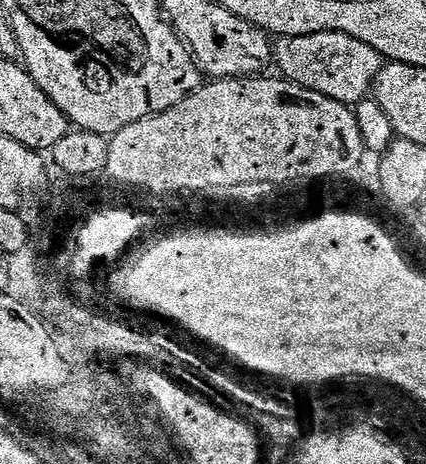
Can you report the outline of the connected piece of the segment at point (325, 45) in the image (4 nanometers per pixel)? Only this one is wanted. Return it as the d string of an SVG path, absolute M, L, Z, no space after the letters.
M322 31L313 35L293 35L282 40L283 43L277 47L277 67L281 70L282 78L303 87L308 93L324 95L327 99L332 99L344 105L355 105L363 98L372 94L375 80L385 69L385 60L382 55L376 53L365 41L357 41L345 33L336 31Z

